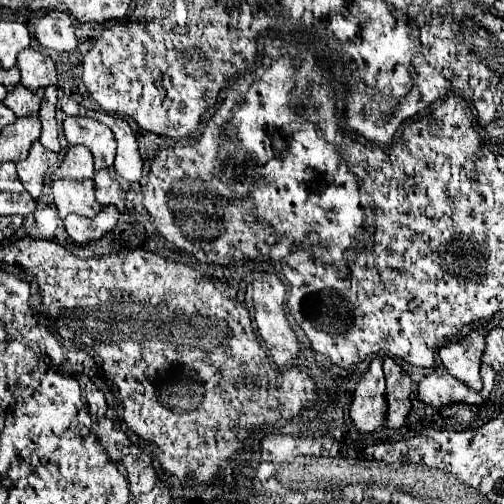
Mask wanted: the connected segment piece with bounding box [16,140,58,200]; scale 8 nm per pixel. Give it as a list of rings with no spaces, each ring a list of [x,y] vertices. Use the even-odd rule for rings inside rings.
[[[36,140],[30,148],[30,154],[26,160],[18,162],[18,176],[20,182],[24,184],[24,188],[34,196],[34,200],[42,194],[42,186],[44,186],[44,174],[50,166],[54,166],[58,160],[56,152],[42,148],[42,142]]]

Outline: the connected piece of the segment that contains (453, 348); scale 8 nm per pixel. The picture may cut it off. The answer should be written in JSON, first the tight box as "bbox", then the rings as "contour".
{"bbox":[440,328,484,390],"contour":[[[472,328],[468,336],[440,350],[440,360],[448,368],[448,372],[476,390],[482,390],[480,358],[484,352],[484,338],[484,328]]]}

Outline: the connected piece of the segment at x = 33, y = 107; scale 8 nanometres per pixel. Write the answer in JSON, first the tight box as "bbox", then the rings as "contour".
{"bbox":[4,84,44,116],"contour":[[[16,84],[12,92],[6,94],[4,104],[16,114],[16,116],[30,116],[36,114],[42,102],[44,90],[40,88],[38,92],[30,92],[24,84]]]}

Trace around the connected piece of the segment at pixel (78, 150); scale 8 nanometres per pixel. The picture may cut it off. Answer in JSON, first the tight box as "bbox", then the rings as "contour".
{"bbox":[50,146,94,181],"contour":[[[70,146],[66,150],[66,158],[61,166],[50,176],[54,181],[62,177],[74,178],[74,180],[84,180],[84,178],[94,178],[94,160],[90,156],[88,148],[82,146]]]}

